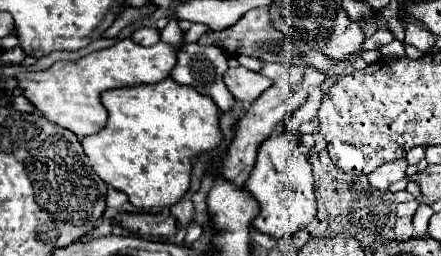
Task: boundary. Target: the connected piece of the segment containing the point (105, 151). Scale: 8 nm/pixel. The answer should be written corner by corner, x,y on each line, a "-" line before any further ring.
172,78
162,80
152,86
118,88
102,94
102,104
108,110
108,124
102,132
86,136
82,148
98,176
112,188
124,192
134,208
150,210
176,204
190,188
192,156
214,150
222,142
220,132
220,108
208,96
198,94
194,88
176,84

